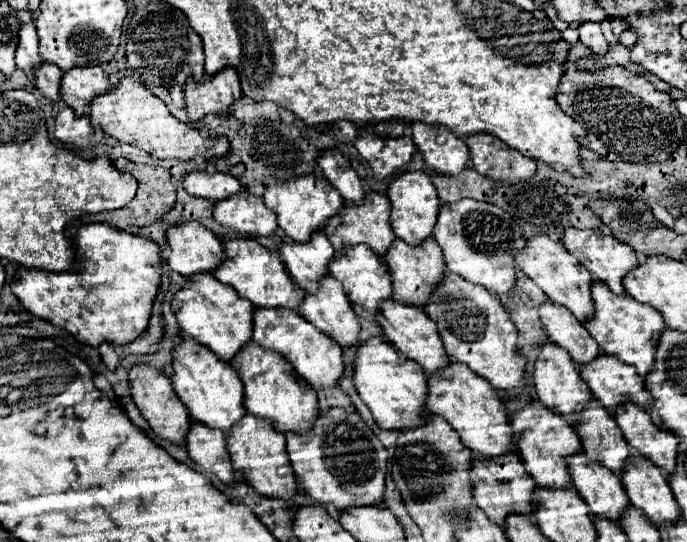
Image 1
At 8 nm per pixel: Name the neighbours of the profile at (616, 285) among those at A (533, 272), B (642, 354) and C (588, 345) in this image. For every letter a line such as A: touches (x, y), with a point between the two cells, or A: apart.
A: touches (577, 259)
B: touches (608, 286)
C: apart

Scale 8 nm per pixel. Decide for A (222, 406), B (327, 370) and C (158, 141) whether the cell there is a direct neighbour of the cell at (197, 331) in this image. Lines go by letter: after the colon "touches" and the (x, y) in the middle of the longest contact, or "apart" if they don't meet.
A: touches (210, 351)
B: touches (252, 324)
C: apart

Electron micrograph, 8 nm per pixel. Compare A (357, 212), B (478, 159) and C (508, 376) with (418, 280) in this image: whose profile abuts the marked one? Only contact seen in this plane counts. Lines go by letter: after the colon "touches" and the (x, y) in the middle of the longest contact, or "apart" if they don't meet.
A: touches (389, 247)
B: apart
C: touches (435, 289)

